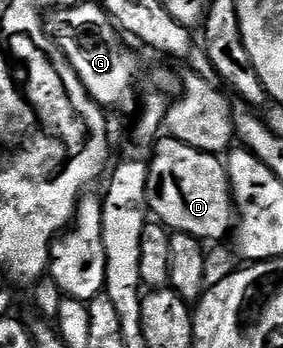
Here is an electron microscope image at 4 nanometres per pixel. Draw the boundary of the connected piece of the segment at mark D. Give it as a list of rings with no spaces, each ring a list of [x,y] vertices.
[[[164,135],[155,142],[148,171],[148,207],[151,216],[169,230],[199,237],[201,242],[220,241],[234,229],[234,202],[232,185],[228,181],[225,162],[217,154],[204,153],[200,149],[182,143],[177,137]]]

